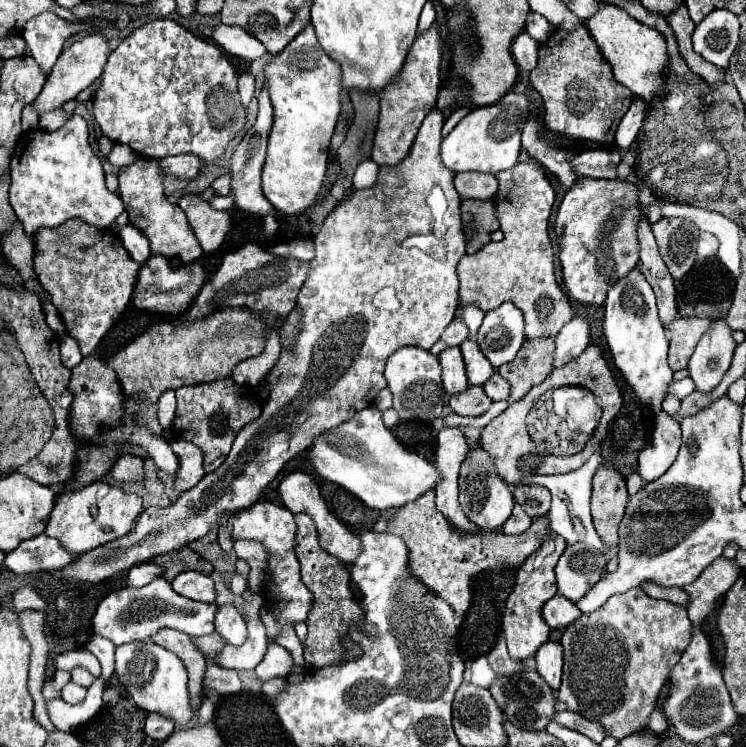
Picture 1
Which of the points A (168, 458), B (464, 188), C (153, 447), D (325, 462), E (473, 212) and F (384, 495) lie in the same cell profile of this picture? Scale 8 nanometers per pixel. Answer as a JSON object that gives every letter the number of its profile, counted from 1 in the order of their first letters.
{"A":1,"B":2,"C":1,"D":3,"E":4,"F":3}

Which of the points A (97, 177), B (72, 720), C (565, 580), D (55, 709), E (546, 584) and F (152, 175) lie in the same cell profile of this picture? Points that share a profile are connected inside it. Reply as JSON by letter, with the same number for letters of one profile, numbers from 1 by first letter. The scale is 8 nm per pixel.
{"A":1,"B":2,"C":3,"D":2,"E":4,"F":5}

